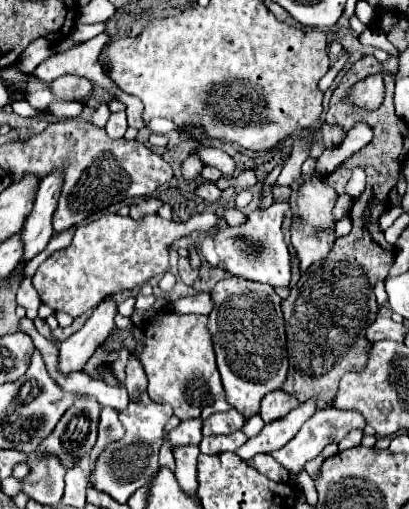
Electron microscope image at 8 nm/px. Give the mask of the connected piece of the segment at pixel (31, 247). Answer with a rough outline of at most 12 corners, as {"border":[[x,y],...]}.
{"border":[[61,171],[39,183],[21,231],[25,267],[47,247],[51,217],[63,183]]}

